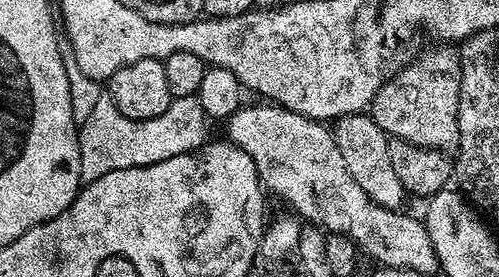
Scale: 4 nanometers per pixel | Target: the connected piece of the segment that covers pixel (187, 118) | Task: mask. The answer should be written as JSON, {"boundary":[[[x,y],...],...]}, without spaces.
{"boundary":[[[102,90],[79,125],[82,179],[87,182],[122,168],[144,167],[171,159],[172,156],[190,154],[206,144],[208,125],[210,120],[197,94],[171,99],[168,108],[157,118],[134,121],[119,112],[109,90]]]}

